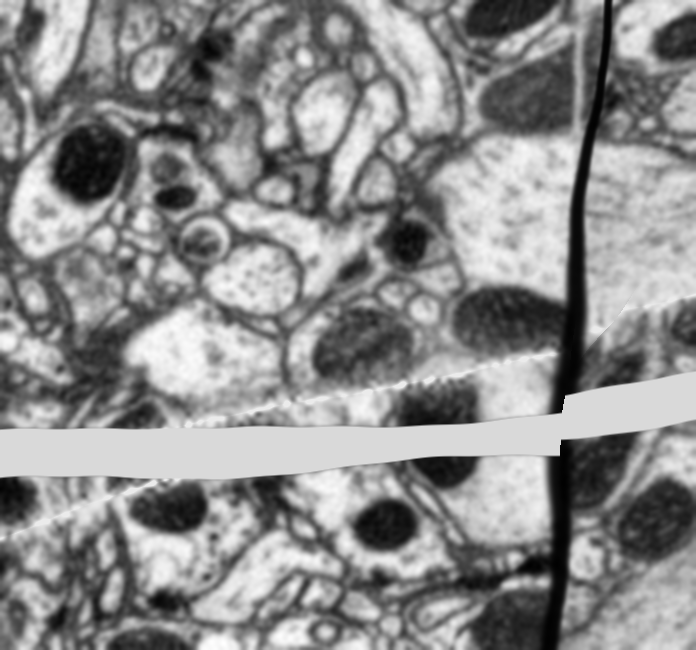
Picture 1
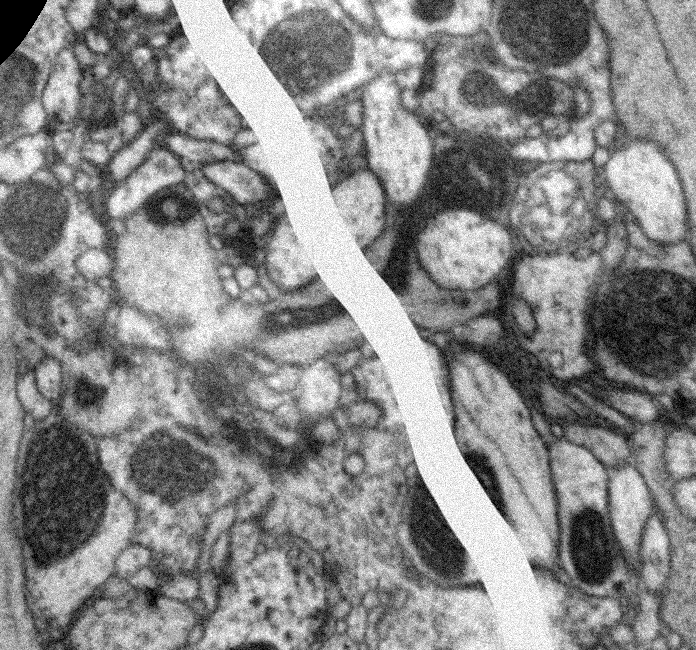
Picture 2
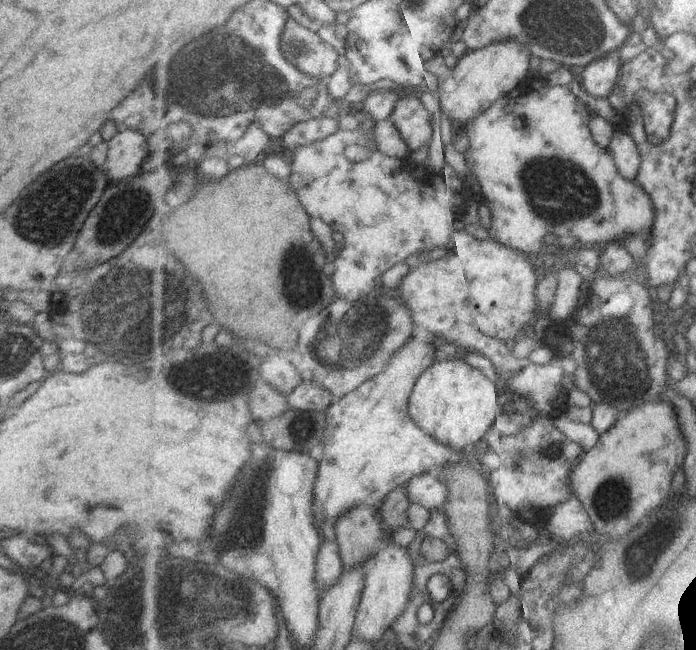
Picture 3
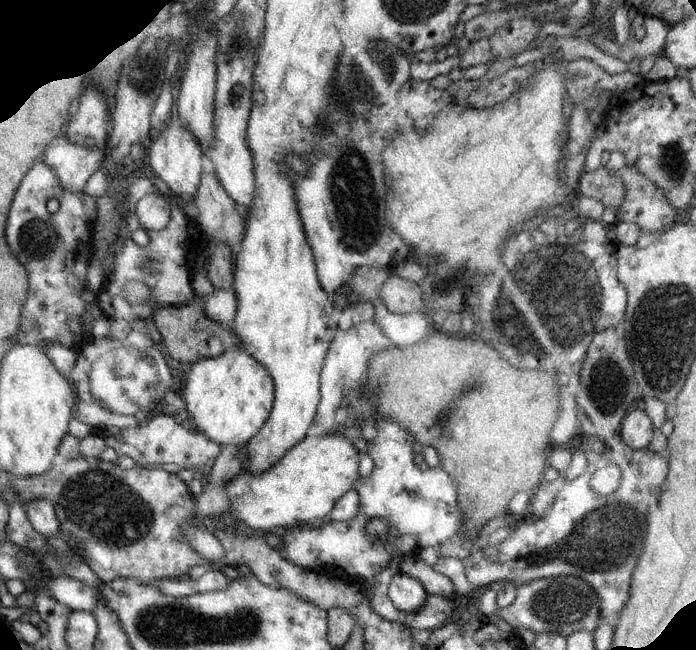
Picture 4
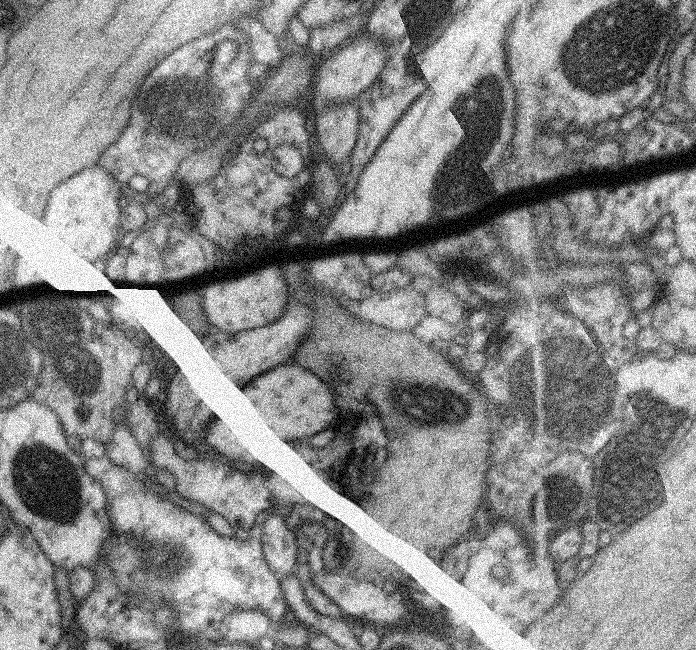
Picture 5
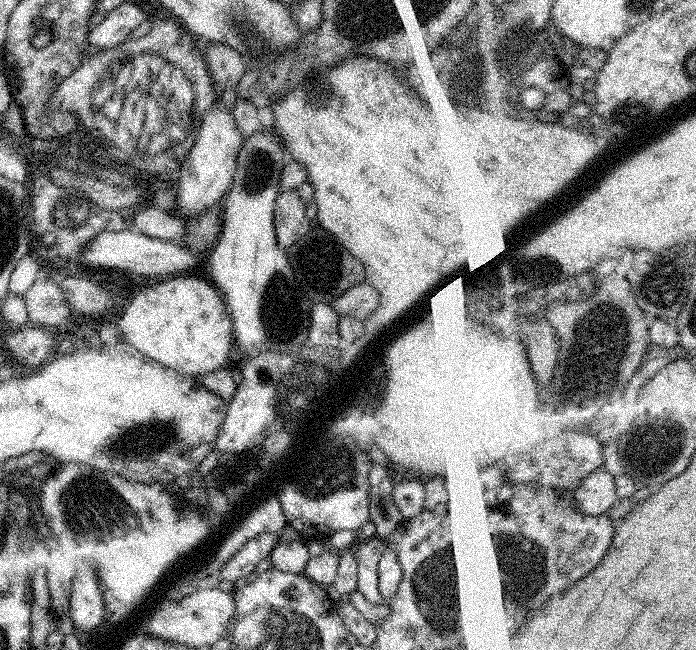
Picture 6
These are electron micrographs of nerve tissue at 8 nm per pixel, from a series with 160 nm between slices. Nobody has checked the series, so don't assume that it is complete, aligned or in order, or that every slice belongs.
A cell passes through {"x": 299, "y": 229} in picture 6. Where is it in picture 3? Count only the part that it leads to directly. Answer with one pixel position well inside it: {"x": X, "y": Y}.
{"x": 357, "y": 531}

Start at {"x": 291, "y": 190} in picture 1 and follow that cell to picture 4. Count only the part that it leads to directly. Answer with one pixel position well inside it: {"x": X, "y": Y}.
{"x": 220, "y": 306}

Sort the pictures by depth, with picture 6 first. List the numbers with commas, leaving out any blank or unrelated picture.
6, 1, 3, 4, 5, 2

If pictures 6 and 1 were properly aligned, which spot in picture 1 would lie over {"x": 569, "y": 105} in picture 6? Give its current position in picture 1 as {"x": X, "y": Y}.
{"x": 621, "y": 112}

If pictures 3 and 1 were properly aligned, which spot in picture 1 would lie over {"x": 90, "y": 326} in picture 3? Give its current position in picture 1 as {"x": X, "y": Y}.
{"x": 609, "y": 339}

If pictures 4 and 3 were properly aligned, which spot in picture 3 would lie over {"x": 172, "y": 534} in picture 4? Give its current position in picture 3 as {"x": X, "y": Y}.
{"x": 571, "y": 303}

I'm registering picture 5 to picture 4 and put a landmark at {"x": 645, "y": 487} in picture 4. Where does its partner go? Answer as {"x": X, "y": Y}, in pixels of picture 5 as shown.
{"x": 545, "y": 598}

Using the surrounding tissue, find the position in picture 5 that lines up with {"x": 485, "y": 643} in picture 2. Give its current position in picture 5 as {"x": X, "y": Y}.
{"x": 530, "y": 33}

